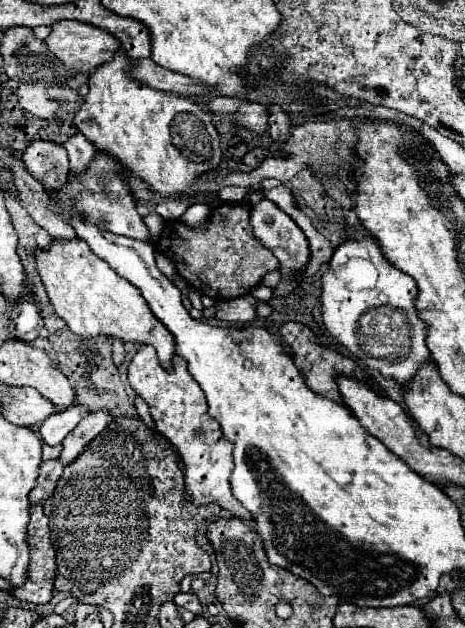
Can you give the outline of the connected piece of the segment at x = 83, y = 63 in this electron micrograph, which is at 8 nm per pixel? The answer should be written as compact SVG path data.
M65 20L65 22L57 22L51 26L53 32L49 34L47 48L63 60L63 64L69 68L69 74L79 74L79 72L87 72L91 74L97 66L111 62L113 56L117 54L117 50L121 48L121 44L117 44L115 36L109 36L109 32L101 32L101 28L93 28L93 24L81 24L79 20Z

